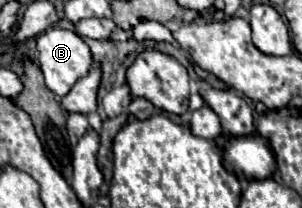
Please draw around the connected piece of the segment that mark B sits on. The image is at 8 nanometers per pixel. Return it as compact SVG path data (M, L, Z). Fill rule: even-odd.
M50 27L38 35L36 43L38 43L38 61L40 61L42 75L46 79L46 87L54 95L58 95L58 97L66 95L78 79L88 75L88 71L92 67L92 53L90 53L90 47L82 41L82 37L76 35L74 31Z

